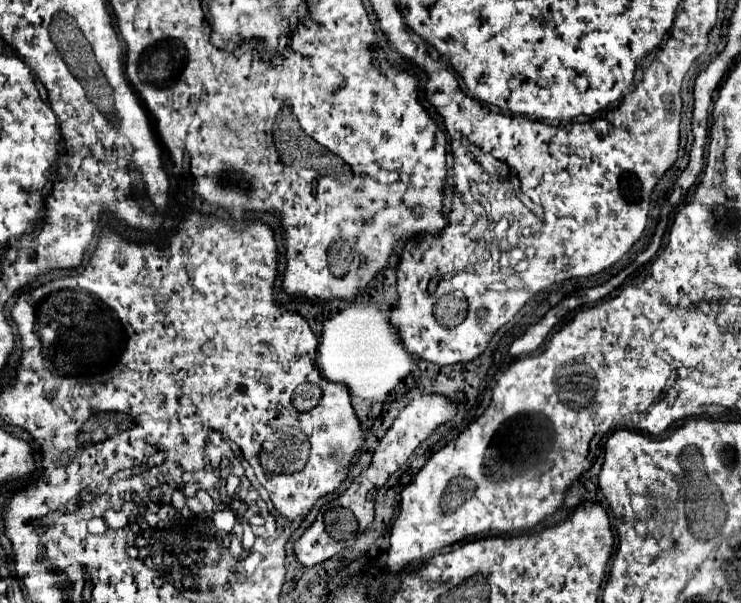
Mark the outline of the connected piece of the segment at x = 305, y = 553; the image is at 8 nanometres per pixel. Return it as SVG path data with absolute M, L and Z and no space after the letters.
M317 519L299 541L295 541L295 555L305 567L313 567L331 559L345 549L345 541L335 541L327 531L323 519Z

